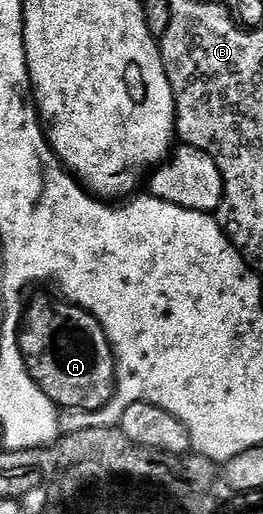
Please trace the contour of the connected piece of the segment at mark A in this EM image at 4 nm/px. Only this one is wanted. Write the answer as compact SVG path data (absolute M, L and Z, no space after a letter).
M41 297L38 301L31 302L30 305L28 302L27 308L24 310L23 324L19 329L19 340L25 366L31 379L35 379L37 386L53 400L54 405L65 411L95 412L113 398L113 390L117 387L117 363L113 344L92 313L64 299L56 300Z

